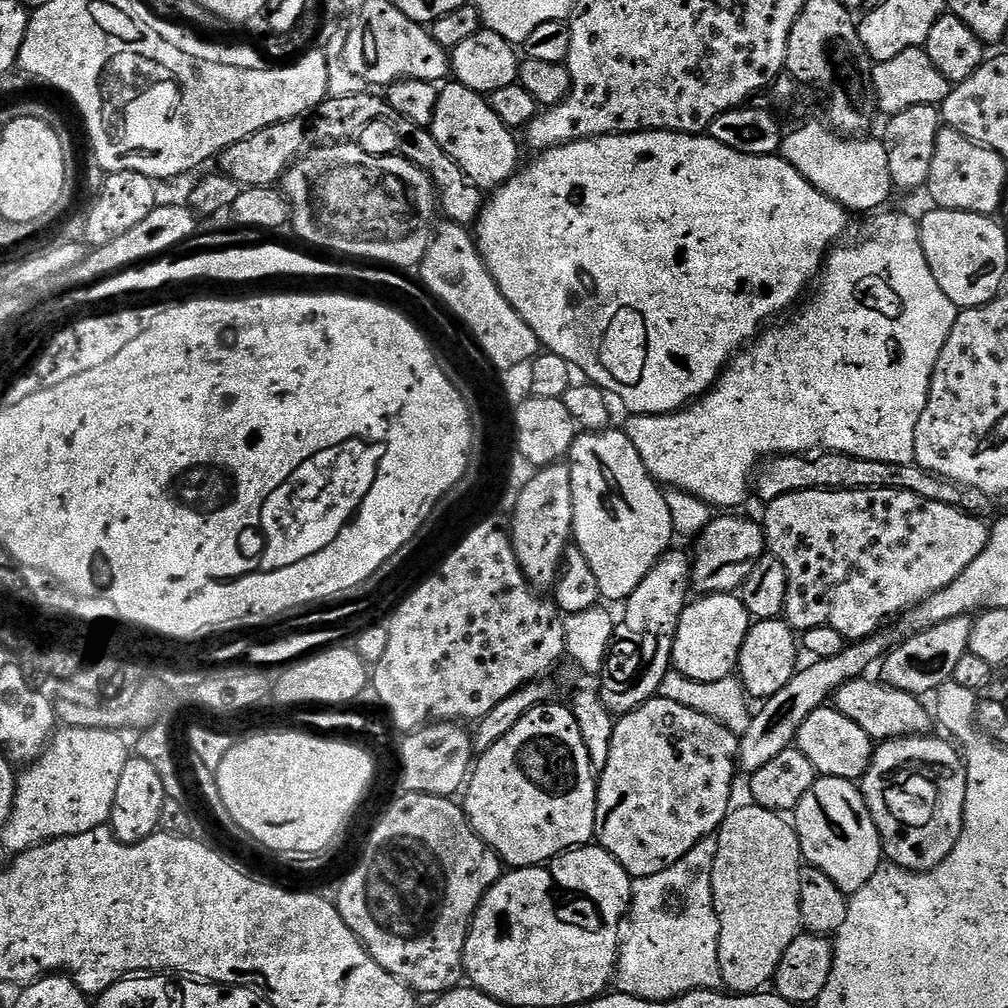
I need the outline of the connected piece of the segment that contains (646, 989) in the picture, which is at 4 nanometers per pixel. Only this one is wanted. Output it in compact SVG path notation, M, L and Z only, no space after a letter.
M715 835L700 840L694 846L694 850L690 850L678 862L674 862L674 866L670 866L666 870L662 870L658 874L650 874L649 876L639 877L632 886L632 907L628 909L626 917L626 931L623 933L620 942L620 960L616 964L616 975L614 977L615 991L633 996L634 998L642 998L643 1000L677 1000L679 996L685 996L687 992L703 992L705 990L716 990L724 983L722 974L720 973L720 963L718 962L718 938L720 937L720 927L718 926L718 914L714 906L714 898L712 897L712 871L714 870L714 858L718 854L718 845L716 844Z

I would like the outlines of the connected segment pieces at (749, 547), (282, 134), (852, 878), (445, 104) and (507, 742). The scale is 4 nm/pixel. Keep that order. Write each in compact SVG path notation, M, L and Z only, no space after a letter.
M720 514L712 518L700 532L696 544L696 556L692 560L692 579L690 581L697 593L714 592L735 593L744 585L744 579L754 570L754 566L765 555L764 530L759 523L743 520L740 514Z
M307 119L283 120L266 126L237 144L225 148L218 157L219 167L225 176L234 178L244 188L271 188L283 181L285 172L296 163L305 151L308 140Z
M820 776L806 790L794 809L794 827L800 839L801 857L811 867L822 870L838 890L851 894L862 890L882 863L878 826L866 806L863 791L853 781Z
M455 82L440 88L438 102L434 106L434 118L430 125L434 138L467 176L481 190L501 188L521 167L520 148L516 145L513 129L504 125L502 118L494 114L491 103L481 93Z
M545 702L524 713L524 717L518 722L518 726L514 726L514 730L510 730L510 734L498 738L498 742L494 742L494 746L490 746L490 750L483 752L479 759L475 761L470 772L470 779L466 784L466 791L463 793L463 796L465 796L464 800L462 799L462 807L473 830L492 847L505 865L511 866L513 869L534 868L556 859L562 852L570 852L573 848L588 846L593 843L596 834L597 783L597 773L593 772L590 766L590 754L586 754L586 742L582 742L582 733L578 730L578 722L574 722L571 707L564 705L563 708L560 704Z

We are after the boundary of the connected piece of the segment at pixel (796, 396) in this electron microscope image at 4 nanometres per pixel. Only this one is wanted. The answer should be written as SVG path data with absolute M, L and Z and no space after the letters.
M885 211L885 216L877 215L875 217L876 225L872 228L872 233L869 234L865 240L860 240L857 244L852 244L849 248L840 248L836 246L825 255L824 267L818 277L818 283L815 285L816 297L805 303L799 309L793 320L785 322L781 328L769 327L767 330L761 331L760 335L755 340L751 341L743 350L736 353L731 360L728 361L727 368L720 374L720 379L717 380L716 385L710 391L705 392L699 400L693 400L691 404L680 409L679 412L666 412L662 416L637 416L635 414L629 415L627 418L628 425L626 431L630 442L634 442L634 450L638 450L638 454L642 458L642 462L646 466L646 470L652 475L653 480L659 482L661 485L667 486L669 489L680 489L683 492L688 492L692 496L696 496L700 500L704 500L709 506L716 510L736 510L740 503L747 498L748 492L750 496L750 485L754 480L754 469L765 458L773 456L786 456L789 452L805 452L806 450L814 450L815 448L825 448L828 452L841 452L842 454L850 454L854 458L866 458L870 462L886 462L887 464L911 464L915 461L914 454L914 430L918 430L918 418L922 418L922 410L926 410L926 402L930 394L930 382L932 375L936 369L938 362L938 354L942 354L942 346L946 346L946 338L950 338L950 330L954 330L954 322L956 321L956 313L958 311L956 304L950 302L950 298L946 298L946 294L942 294L942 286L938 286L938 281L934 279L934 274L930 274L930 266L926 262L926 254L922 254L922 242L920 241L920 226L915 219L911 220L904 212L888 212Z

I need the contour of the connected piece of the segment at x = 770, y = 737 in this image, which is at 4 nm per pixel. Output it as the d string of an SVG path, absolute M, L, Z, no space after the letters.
M881 630L875 636L868 637L867 640L858 640L849 643L842 654L834 654L834 658L826 658L825 660L813 659L812 664L808 664L797 671L794 678L790 678L790 682L786 682L786 686L782 686L782 690L778 690L778 694L769 696L767 700L759 705L758 711L753 715L750 726L746 730L746 734L740 737L740 758L738 768L741 773L751 774L762 770L762 766L766 766L766 762L770 762L770 758L778 758L778 754L782 754L782 750L793 747L796 739L796 731L802 726L802 722L806 722L806 718L810 718L810 714L814 710L825 707L829 703L830 697L838 691L844 683L850 682L852 679L863 677L868 671L867 668L872 663L875 665L893 647L894 639L888 633L888 630Z

